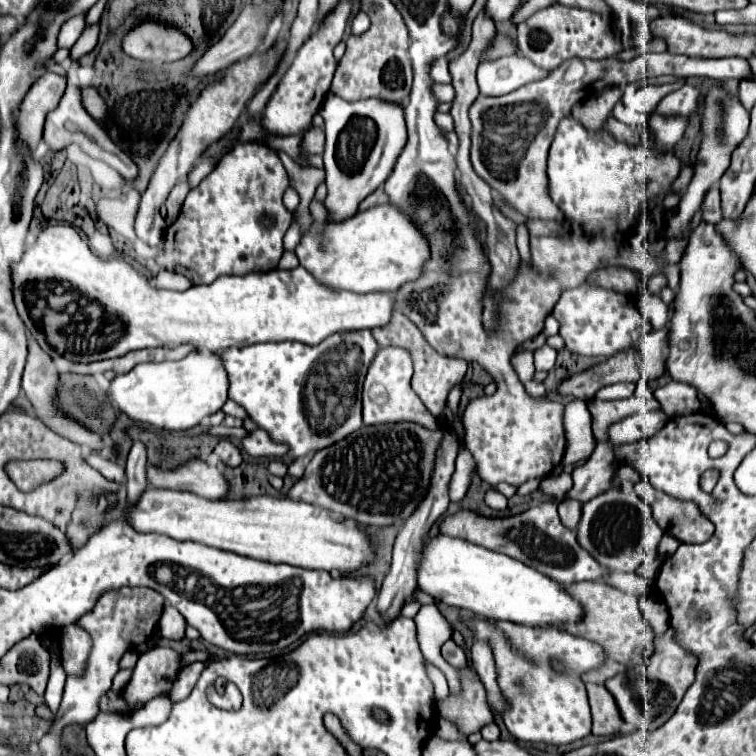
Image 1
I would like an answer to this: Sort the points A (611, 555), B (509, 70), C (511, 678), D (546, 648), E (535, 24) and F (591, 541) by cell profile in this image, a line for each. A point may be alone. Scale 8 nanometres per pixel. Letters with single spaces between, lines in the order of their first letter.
A F
B
C D
E

